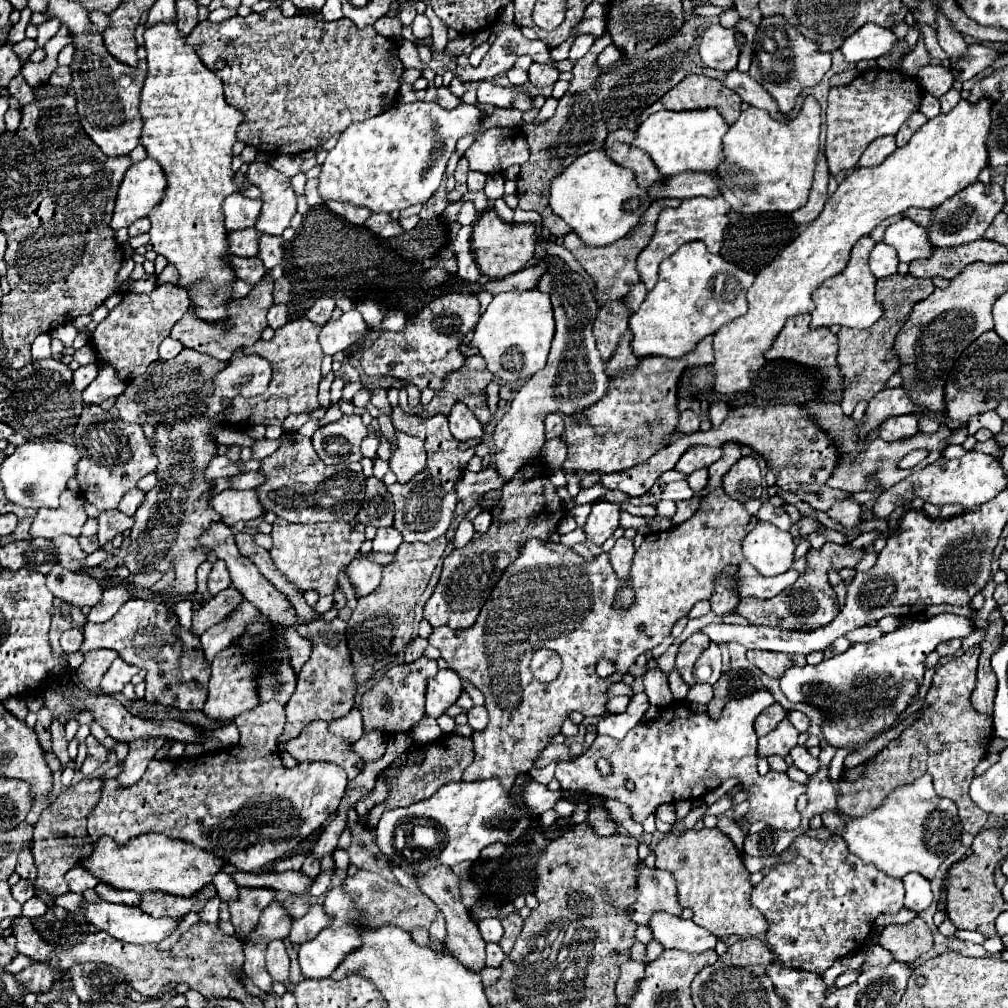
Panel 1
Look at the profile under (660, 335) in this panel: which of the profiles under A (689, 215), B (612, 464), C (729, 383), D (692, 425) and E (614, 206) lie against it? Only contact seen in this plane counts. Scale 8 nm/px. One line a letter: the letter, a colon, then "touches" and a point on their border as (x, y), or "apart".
A: touches (675, 251)
B: touches (676, 357)
C: touches (740, 315)
D: apart
E: apart

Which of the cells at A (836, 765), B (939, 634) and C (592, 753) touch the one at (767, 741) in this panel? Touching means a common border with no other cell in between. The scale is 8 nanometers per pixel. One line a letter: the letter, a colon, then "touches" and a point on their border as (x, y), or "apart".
A: apart
B: apart
C: touches (756, 745)

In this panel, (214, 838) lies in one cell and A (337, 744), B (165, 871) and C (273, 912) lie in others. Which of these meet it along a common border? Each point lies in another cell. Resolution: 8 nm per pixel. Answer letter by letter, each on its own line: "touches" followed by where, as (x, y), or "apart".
A: touches (328, 761)
B: touches (165, 835)
C: apart

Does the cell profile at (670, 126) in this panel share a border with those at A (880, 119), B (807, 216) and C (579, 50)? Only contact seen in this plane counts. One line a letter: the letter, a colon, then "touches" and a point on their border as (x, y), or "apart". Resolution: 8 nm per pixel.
A: apart
B: apart
C: apart

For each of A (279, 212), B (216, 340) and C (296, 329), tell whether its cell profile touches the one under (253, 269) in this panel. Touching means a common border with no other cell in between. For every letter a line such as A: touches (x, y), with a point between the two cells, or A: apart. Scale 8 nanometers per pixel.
A: apart
B: touches (261, 279)
C: apart

